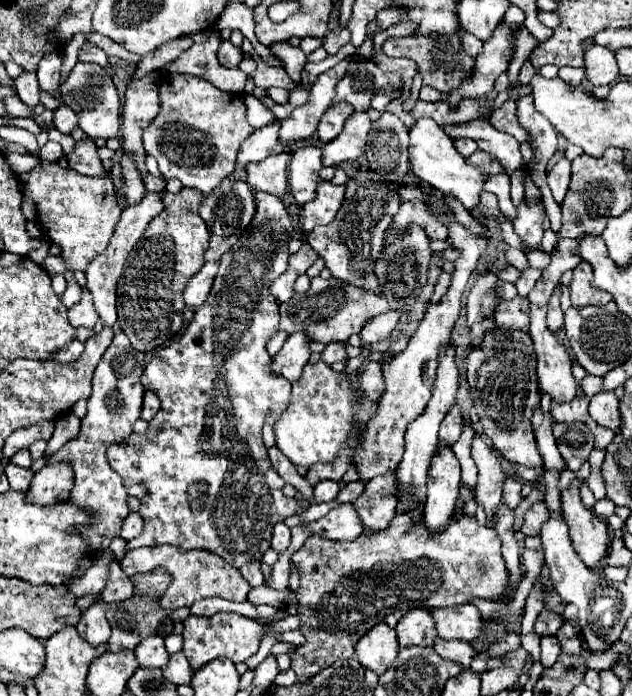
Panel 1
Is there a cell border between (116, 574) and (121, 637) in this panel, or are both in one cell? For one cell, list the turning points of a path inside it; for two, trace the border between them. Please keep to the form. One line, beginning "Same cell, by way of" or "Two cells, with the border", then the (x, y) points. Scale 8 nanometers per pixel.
Two cells, with the border (108, 604), (126, 600), (127, 598), (130, 598), (133, 595), (133, 583), (131, 578)

